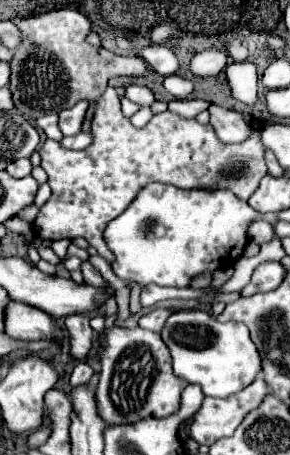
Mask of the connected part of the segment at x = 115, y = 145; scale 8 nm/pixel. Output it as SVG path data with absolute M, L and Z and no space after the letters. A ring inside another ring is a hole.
M108 88L96 102L92 134L94 144L80 152L66 150L54 140L42 144L42 168L48 174L52 198L40 208L34 220L34 232L48 240L82 236L108 262L114 262L114 254L110 254L104 240L104 230L146 184L160 182L176 188L204 190L228 188L238 198L248 200L266 174L264 146L258 134L252 134L242 144L222 146L210 124L202 126L194 118L186 120L168 110L152 116L144 128L134 128L132 122L122 116L120 96L114 88Z

